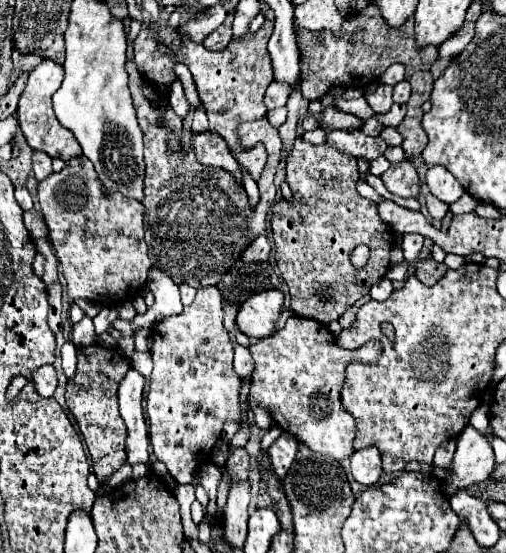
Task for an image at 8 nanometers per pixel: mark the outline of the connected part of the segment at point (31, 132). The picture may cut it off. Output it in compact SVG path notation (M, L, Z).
M43 60L27 78L23 94L19 98L17 116L19 116L19 128L21 128L27 144L33 150L45 152L51 158L61 158L63 162L69 162L71 158L81 156L81 146L73 138L73 134L69 134L69 130L61 128L61 124L57 122L53 108L51 108L51 96L61 86L61 82L63 82L63 66L57 66L53 60Z

